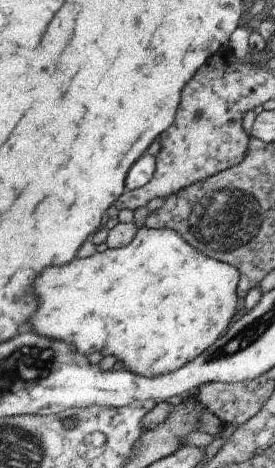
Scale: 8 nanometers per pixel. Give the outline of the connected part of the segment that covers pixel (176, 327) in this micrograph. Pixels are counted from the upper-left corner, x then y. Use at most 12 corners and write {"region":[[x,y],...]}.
{"region":[[143,226],[44,268],[30,332],[157,377],[228,328],[236,268]]}

